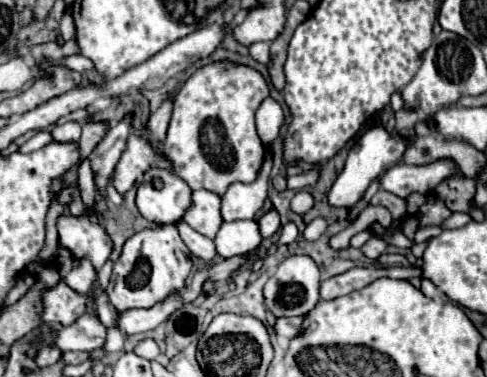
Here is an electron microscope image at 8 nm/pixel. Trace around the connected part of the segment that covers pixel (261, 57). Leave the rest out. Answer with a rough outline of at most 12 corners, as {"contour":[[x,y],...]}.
{"contour":[[269,42],[249,44],[249,54],[257,62],[269,62]]}

